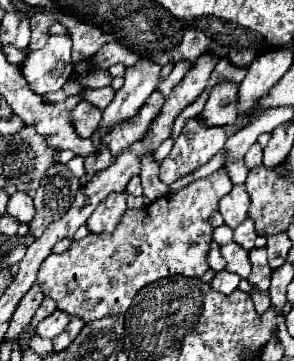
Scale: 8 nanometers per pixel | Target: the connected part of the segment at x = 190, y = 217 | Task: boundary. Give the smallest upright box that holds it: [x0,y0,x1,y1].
[37,168,233,322]

